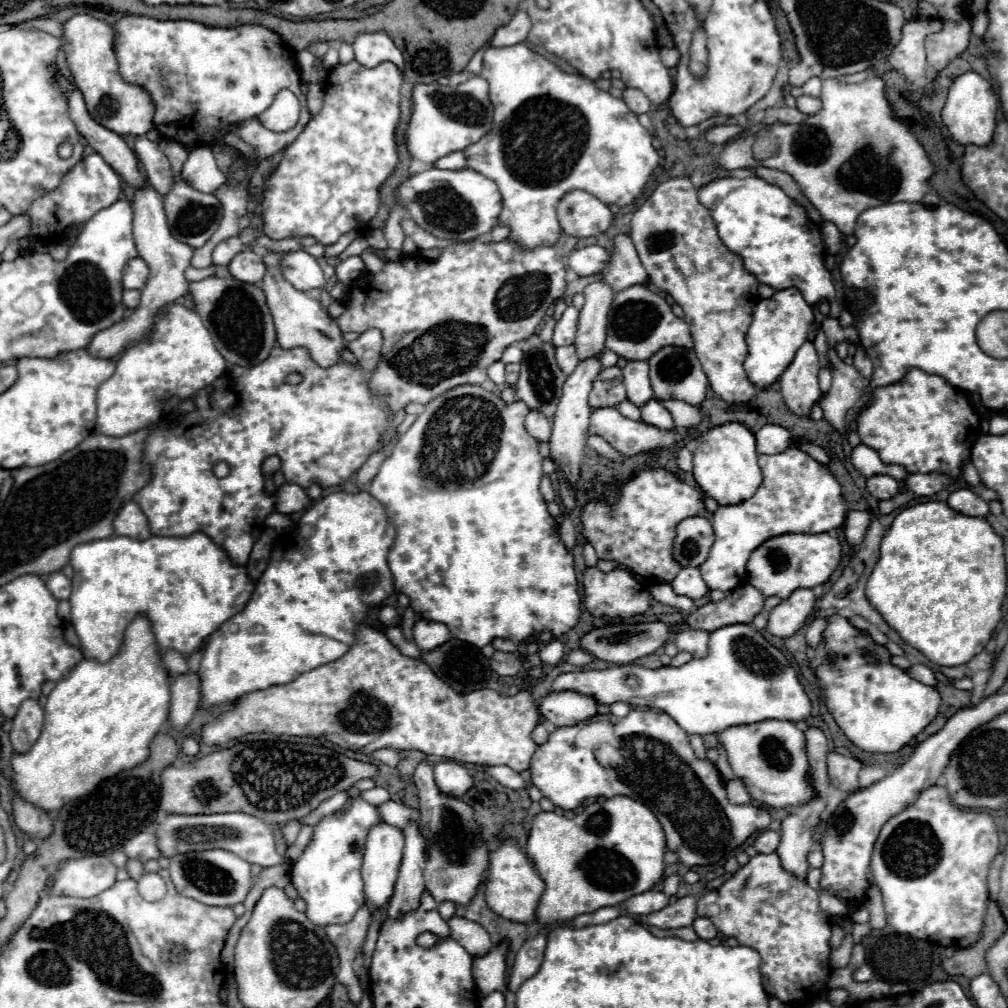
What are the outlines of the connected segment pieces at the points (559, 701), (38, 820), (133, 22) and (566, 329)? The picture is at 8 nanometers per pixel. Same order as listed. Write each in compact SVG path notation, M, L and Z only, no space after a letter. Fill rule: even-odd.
M564 690L550 692L540 704L540 714L554 726L574 726L596 716L596 706L598 702L588 694Z
M14 794L14 822L16 826L26 834L36 834L40 838L50 836L52 832L52 816L44 812L42 808L36 808L34 804L26 802L18 794Z
M130 16L130 22L116 22L116 24L114 24L114 30L118 32L118 38L116 38L116 54L118 54L118 62L120 62L120 74L124 76L124 80L128 80L128 82L132 82L132 84L138 84L138 86L144 86L144 88L150 92L150 96L152 96L152 100L154 100L154 104L156 104L154 126L156 126L158 130L164 130L164 132L160 132L164 138L176 140L176 142L180 142L180 144L184 144L184 146L192 146L192 144L222 144L222 142L216 140L216 136L218 136L218 132L220 132L218 128L234 130L244 142L248 142L250 146L258 148L258 160L262 160L262 158L268 158L268 156L272 156L272 154L284 150L288 144L292 144L292 142L298 138L298 134L304 130L304 126L308 124L308 120L310 120L310 114L308 114L308 110L306 110L306 96L300 92L300 72L298 72L298 64L296 64L296 60L292 60L294 50L292 50L280 36L276 36L274 32L270 32L270 30L264 28L264 26L208 28L208 26L204 26L204 24L190 22L190 20L176 20L176 22L174 22L174 20L166 20L166 22L162 22L162 20L154 20L154 18L146 18L146 16ZM282 88L288 88L290 92L294 92L294 94L298 96L298 100L300 100L300 120L298 120L298 128L290 128L290 130L286 130L286 132L272 132L272 130L264 128L264 126L256 120L256 116L262 114L262 112L272 104L274 96L276 96ZM238 120L244 120L244 124L238 126L238 124L236 124Z
M570 304L570 306L564 310L562 318L556 322L552 344L554 344L554 346L568 346L568 344L574 344L576 328L578 328L578 310Z

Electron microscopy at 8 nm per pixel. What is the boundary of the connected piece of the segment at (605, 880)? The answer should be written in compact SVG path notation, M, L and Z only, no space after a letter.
M614 796L614 798L608 798L604 802L594 802L590 806L584 808L582 814L576 814L574 818L566 818L566 816L560 816L556 812L540 812L534 822L532 822L532 830L530 830L530 836L528 836L528 844L526 844L526 854L534 860L542 880L546 882L546 890L538 902L538 908L536 908L536 922L540 926L546 926L546 924L552 924L552 922L572 922L574 916L580 916L580 914L586 914L586 912L594 912L602 906L618 906L622 904L624 900L628 900L630 896L636 896L640 892L646 892L650 890L654 884L658 884L664 876L664 852L666 852L666 840L664 840L664 830L660 826L660 822L656 820L656 816L640 802L628 798L628 796Z

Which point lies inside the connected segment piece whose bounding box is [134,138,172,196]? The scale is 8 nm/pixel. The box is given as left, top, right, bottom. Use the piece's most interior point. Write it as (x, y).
(158, 169)

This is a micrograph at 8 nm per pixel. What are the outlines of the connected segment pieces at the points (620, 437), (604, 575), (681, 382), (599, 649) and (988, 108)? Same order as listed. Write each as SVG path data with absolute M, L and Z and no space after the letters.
M602 408L602 410L594 410L590 414L590 434L602 436L624 456L636 456L640 452L656 452L660 448L674 448L678 442L682 442L690 436L690 430L662 430L662 428L650 426L646 422L624 418L616 408Z
M586 568L584 572L584 606L596 618L630 618L634 614L644 614L650 608L650 592L642 582L636 582L630 572L610 570L602 572L598 568Z
M668 346L656 352L654 356L650 356L648 364L650 364L650 382L652 382L652 390L656 398L674 398L674 400L684 400L688 404L700 404L706 398L708 378L694 350Z
M618 622L618 624L608 624L602 628L594 628L592 632L588 632L582 638L582 648L592 652L596 658L606 660L606 662L614 662L614 664L630 664L636 658L648 656L652 652L656 652L658 648L662 648L670 636L670 628L662 622L644 622L644 624L626 624L626 622Z
M970 70L954 78L952 86L948 88L948 98L942 108L942 120L956 142L984 146L992 140L996 126L996 110L998 110L998 98L992 84L986 78L982 78L978 72Z

